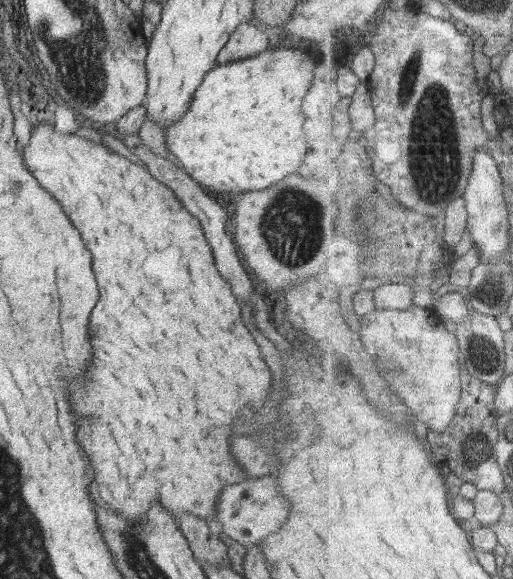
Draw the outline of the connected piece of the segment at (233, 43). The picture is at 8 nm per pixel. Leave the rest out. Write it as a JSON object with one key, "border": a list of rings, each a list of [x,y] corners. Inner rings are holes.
{"border":[[[247,22],[238,25],[230,35],[227,44],[220,50],[217,63],[221,65],[259,55],[267,50],[269,42],[266,34],[262,33],[257,26]]]}

